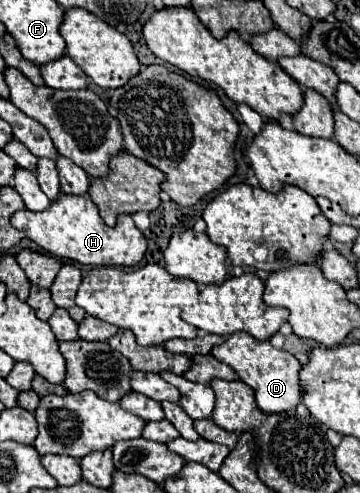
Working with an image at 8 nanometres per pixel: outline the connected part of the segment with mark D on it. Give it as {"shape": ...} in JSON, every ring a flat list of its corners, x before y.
{"shape":[[234,333,226,339,224,345,214,347,212,355,230,365,238,379,242,383,246,383,248,387,254,389,256,393,256,405,260,411,272,415,272,413,286,413,286,411,294,411,300,403,300,395,302,395,302,385,300,385,300,363,294,355,290,355,288,351,280,351,276,347,272,347,268,341,260,343,254,337,250,337,248,333]]}

